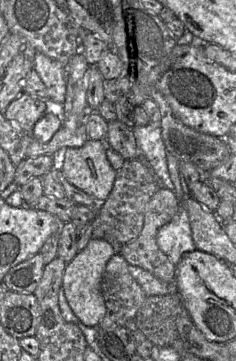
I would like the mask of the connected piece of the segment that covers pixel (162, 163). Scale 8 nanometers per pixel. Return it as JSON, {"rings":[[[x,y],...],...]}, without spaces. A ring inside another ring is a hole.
{"rings":[[[161,123],[136,125],[133,132],[139,150],[139,160],[145,163],[144,158],[146,158],[162,186],[174,192],[175,185],[170,177],[168,152],[162,137]]]}

